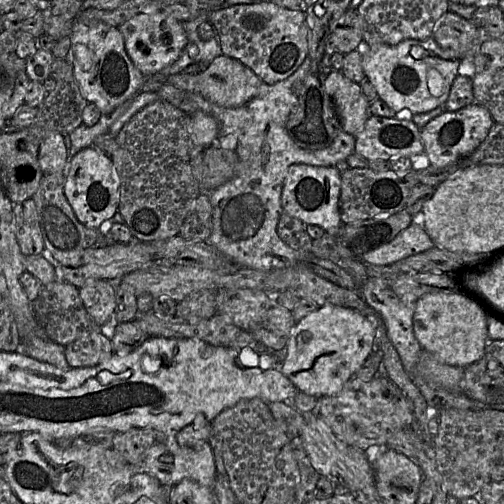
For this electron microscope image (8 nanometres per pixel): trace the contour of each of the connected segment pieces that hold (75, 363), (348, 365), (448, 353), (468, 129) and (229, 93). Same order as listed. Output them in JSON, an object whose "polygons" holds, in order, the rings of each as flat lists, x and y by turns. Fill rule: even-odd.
{"polygons":[[[92,329,65,346,67,363,72,368,91,367,112,353,111,340,100,329]],[[333,304,320,306,293,327,281,371,299,392,318,399,334,396,374,352,374,337,373,322,358,311]],[[453,291,432,292,420,297,415,305,413,331,424,352,457,367,467,367,482,358,489,342,483,312,473,301]],[[476,102,457,111,443,111,421,129,423,152,432,166,442,168,453,165,472,153,484,141,493,124,489,111]],[[221,54,198,74,177,73,167,78,166,84,173,85,183,91,200,94,209,101,226,107,237,108,249,102,258,93,262,85,261,79,240,61]]]}

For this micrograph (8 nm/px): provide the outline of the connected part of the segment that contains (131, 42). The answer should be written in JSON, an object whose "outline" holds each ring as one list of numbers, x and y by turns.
{"outline":[[162,11,136,14,118,26,118,29,123,36,128,57,145,77,152,76,176,61,188,44,182,23]]}

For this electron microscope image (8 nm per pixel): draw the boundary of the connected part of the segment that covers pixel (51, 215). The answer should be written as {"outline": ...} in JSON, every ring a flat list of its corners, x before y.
{"outline":[[62,172,43,174,32,199,37,208,45,249,51,252,59,265,72,266,78,264,87,249,103,248,113,243,108,236,108,225,111,225,112,219,106,221,100,229,82,224,76,218,64,194,64,185,65,177]]}

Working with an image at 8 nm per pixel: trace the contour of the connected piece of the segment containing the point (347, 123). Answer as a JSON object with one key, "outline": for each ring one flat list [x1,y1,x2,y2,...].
{"outline":[[332,70,326,76,325,89,332,99,342,130,355,137,370,116,370,102,360,84,346,78,341,71]]}

